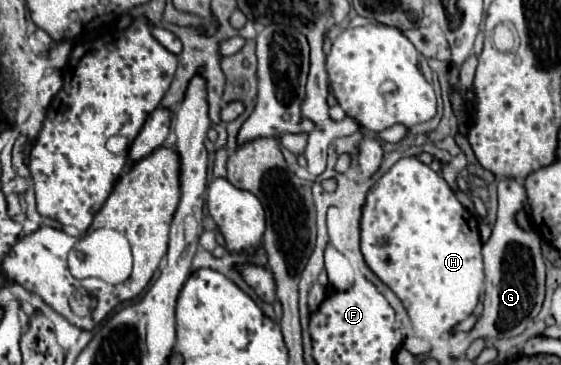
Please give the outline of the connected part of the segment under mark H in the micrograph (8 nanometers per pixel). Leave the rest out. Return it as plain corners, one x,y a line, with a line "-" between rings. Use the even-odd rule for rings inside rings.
416,156
400,158
366,194
360,216
360,250
368,268
400,298
404,304
414,334
424,340
440,338
458,322
468,318
482,292
484,266
482,242
478,236
476,218
458,202
446,180

